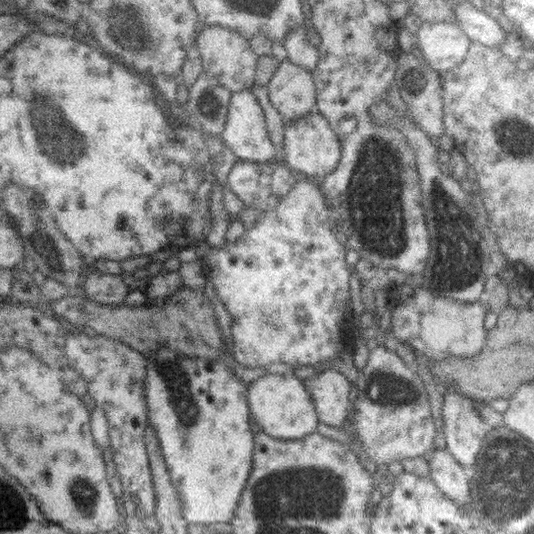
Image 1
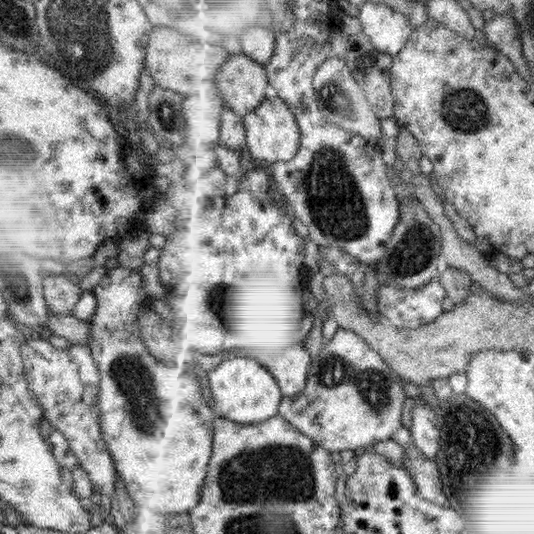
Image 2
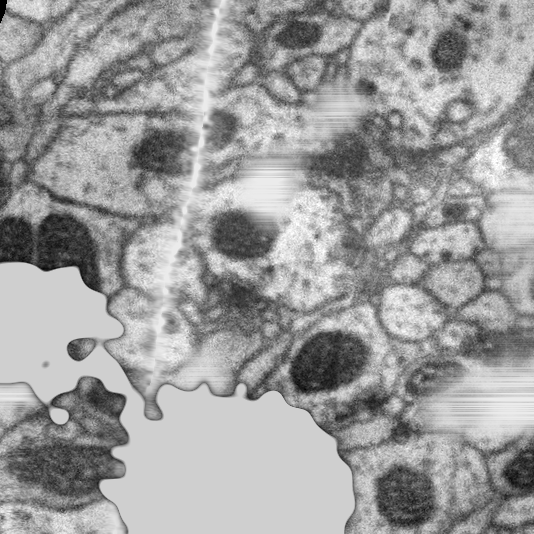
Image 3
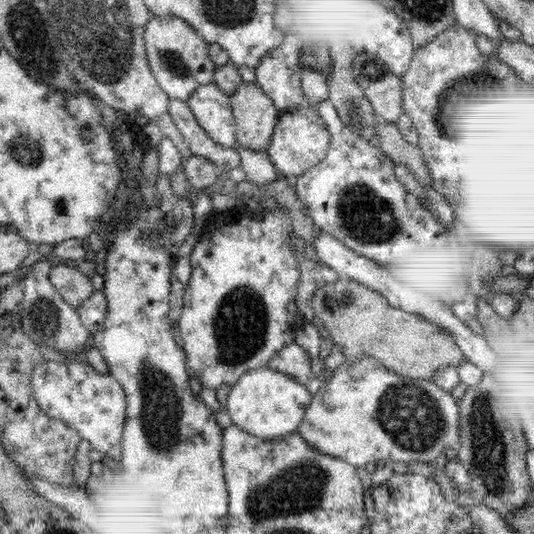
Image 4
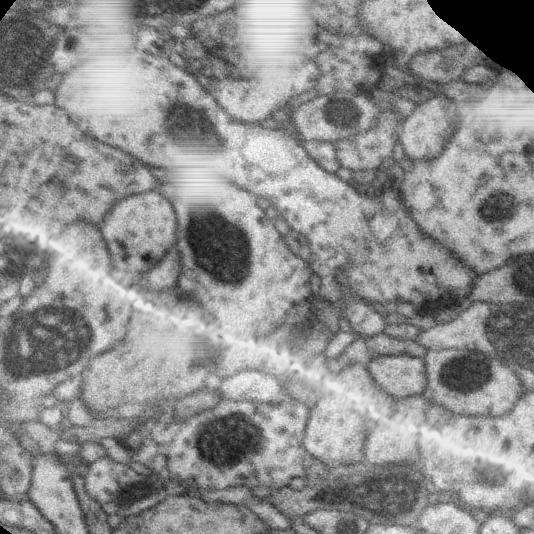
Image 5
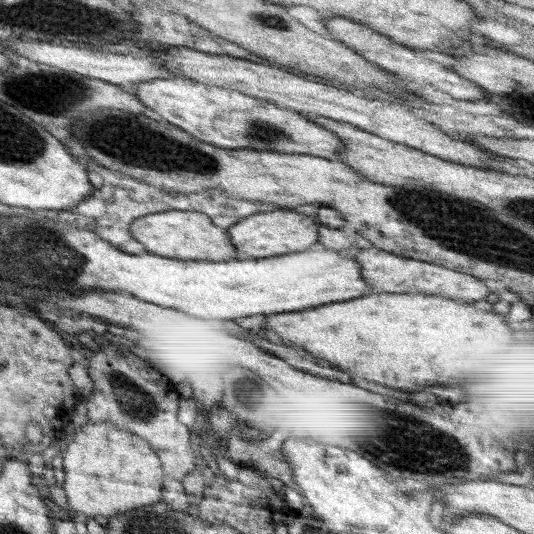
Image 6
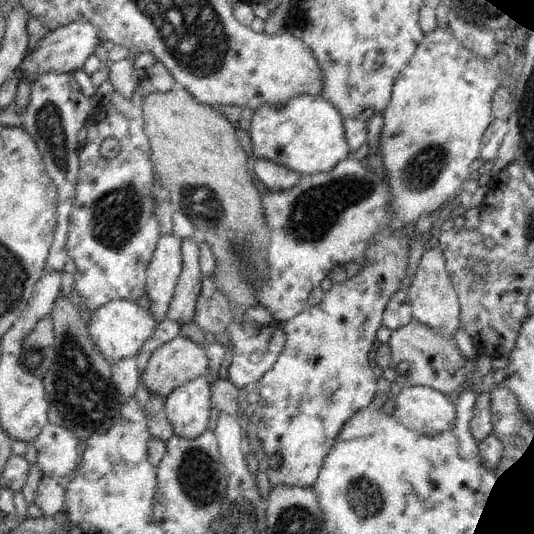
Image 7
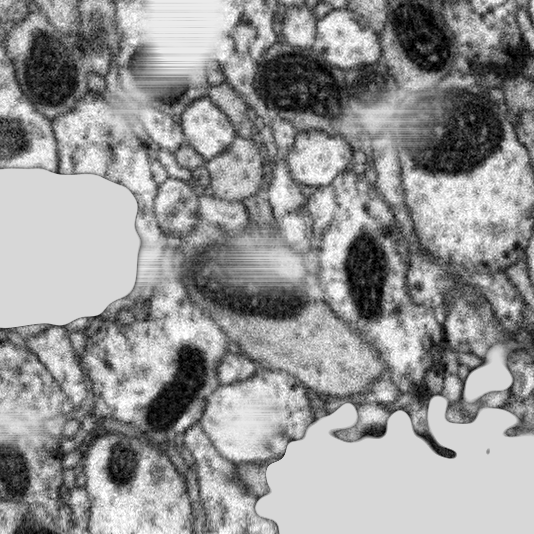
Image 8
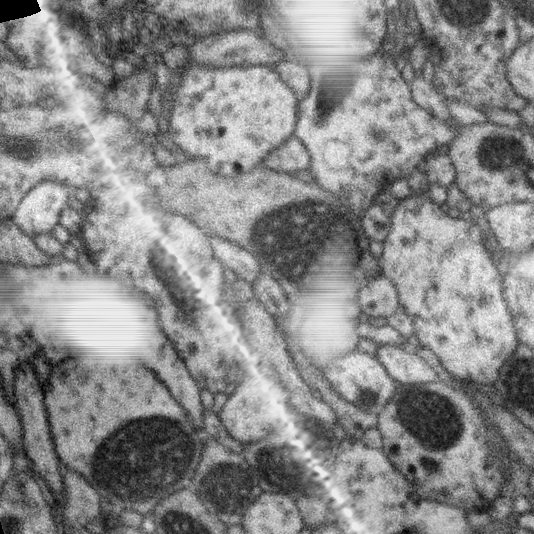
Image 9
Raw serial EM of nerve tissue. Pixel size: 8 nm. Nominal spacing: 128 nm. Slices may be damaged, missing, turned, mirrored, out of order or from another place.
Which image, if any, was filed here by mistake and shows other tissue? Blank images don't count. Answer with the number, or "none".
6

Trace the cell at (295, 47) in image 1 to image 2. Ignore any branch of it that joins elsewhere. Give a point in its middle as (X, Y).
(258, 43)

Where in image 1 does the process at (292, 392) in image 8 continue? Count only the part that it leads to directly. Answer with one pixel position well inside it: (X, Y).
(283, 407)

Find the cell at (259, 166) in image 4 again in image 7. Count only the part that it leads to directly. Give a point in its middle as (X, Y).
(180, 307)

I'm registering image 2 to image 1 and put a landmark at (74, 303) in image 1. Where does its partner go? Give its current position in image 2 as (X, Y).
(30, 309)

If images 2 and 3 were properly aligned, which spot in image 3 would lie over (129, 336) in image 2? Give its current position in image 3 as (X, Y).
(251, 133)

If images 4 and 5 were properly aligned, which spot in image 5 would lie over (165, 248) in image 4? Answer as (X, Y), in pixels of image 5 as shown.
(328, 249)

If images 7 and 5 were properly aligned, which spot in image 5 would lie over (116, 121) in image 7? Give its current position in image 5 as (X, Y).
(120, 429)

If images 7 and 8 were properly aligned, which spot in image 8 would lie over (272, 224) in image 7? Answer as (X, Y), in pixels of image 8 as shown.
(226, 327)

